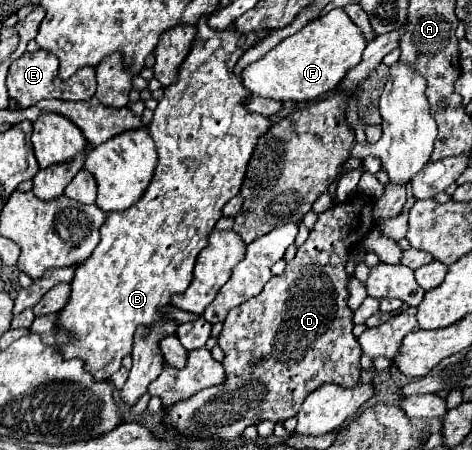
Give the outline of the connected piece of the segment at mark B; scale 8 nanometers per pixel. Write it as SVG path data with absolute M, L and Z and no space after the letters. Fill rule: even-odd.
M202 16L196 28L198 36L188 58L180 66L178 82L164 88L164 98L158 102L154 120L148 126L148 134L158 152L154 176L136 204L124 212L110 212L106 216L106 224L100 226L100 244L94 248L92 256L76 268L70 300L58 314L60 328L66 328L74 334L68 344L60 346L64 359L82 358L86 362L86 370L96 380L108 380L122 366L122 358L132 354L136 326L150 326L162 320L160 306L170 304L172 294L182 294L190 286L196 256L206 246L214 224L222 218L224 204L240 192L256 140L272 126L268 118L246 110L244 102L252 94L234 74L234 66L240 56L262 40L266 30L238 34L234 26L228 26L226 30L218 32L208 26L208 16Z

